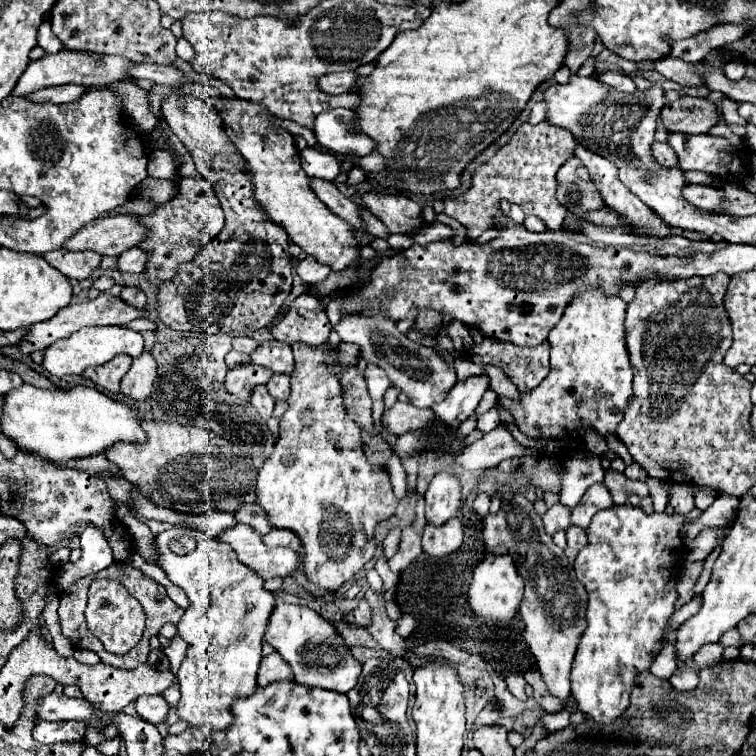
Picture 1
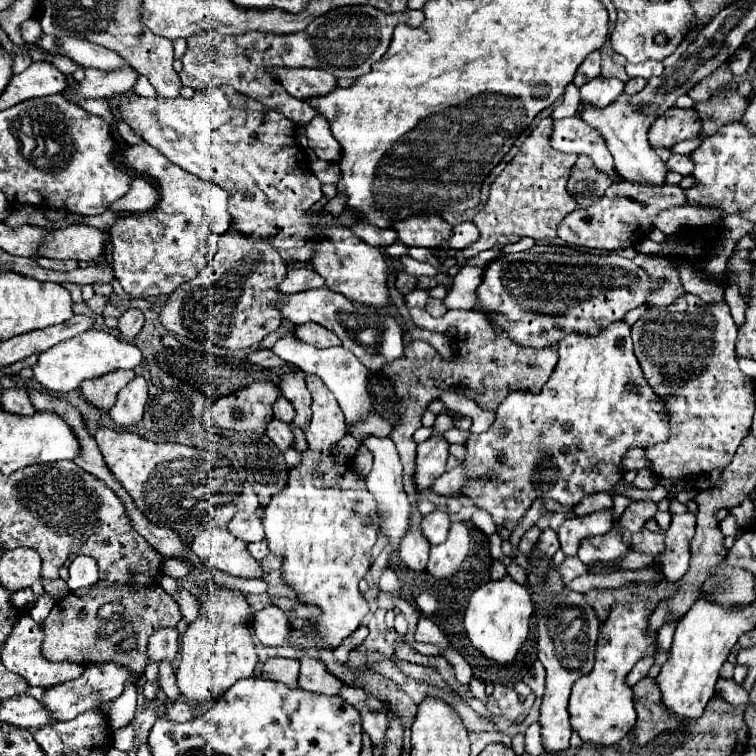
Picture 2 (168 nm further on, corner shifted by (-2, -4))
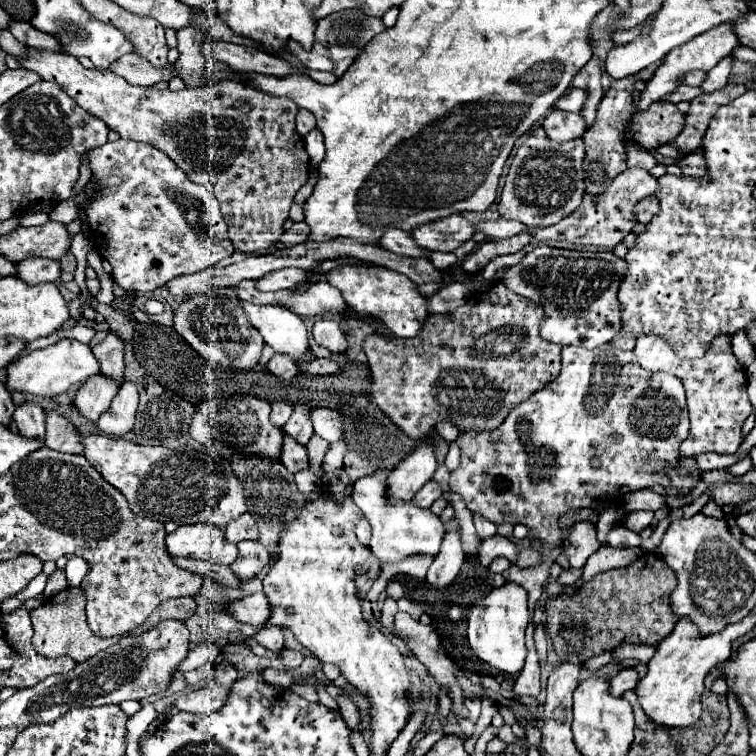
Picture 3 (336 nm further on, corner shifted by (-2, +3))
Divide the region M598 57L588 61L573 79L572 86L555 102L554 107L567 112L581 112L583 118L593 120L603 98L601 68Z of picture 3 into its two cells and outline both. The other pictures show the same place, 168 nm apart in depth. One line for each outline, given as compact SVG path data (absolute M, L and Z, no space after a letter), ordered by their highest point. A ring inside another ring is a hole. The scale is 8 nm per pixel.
M593 56L593 58L577 72L571 86L585 89L590 93L585 106L580 111L583 114L583 118L587 120L593 120L596 117L599 102L601 102L604 94L601 84L602 71L599 65L598 57Z
M571 87L555 102L554 107L567 112L580 112L586 104L590 93L585 89Z

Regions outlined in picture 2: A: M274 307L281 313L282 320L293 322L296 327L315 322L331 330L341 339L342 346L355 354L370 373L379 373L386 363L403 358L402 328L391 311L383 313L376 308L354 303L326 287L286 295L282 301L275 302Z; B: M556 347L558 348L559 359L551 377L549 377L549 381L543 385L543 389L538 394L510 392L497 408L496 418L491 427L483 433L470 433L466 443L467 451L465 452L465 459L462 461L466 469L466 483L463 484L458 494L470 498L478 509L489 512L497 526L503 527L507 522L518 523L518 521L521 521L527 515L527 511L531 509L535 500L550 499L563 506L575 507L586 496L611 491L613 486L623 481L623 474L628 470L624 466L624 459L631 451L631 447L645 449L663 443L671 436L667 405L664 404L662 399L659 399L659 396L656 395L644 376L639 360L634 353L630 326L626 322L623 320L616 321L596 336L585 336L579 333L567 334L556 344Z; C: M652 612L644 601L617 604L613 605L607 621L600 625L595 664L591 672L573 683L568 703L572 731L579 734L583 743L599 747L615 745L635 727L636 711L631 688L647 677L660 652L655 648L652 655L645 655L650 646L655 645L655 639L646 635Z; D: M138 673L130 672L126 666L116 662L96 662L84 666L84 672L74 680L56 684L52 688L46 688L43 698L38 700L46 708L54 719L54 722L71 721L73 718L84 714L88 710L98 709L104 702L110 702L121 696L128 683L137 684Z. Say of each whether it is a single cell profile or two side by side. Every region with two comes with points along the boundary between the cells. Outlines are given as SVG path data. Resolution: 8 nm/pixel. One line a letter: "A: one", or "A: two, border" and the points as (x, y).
A: one
B: one
C: two, border (646, 655), (641, 657), (625, 676), (625, 682), (631, 687)
D: one

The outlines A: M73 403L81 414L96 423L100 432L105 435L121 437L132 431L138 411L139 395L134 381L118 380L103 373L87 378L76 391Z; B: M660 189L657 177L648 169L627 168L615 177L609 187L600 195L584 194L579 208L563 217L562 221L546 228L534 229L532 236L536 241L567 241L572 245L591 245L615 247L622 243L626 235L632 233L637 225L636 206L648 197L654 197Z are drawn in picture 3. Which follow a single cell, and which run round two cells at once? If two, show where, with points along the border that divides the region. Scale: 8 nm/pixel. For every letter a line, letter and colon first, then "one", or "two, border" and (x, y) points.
A: two, border (121, 380), (108, 408), (96, 422)
B: one

